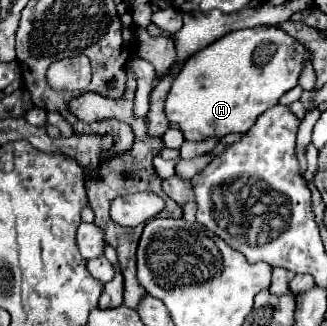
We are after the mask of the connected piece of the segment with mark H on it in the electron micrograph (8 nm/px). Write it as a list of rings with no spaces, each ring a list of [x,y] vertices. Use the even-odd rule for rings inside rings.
[[[275,25],[231,31],[183,63],[167,95],[165,115],[179,125],[185,141],[247,133],[261,113],[297,85],[307,59],[309,51]]]

